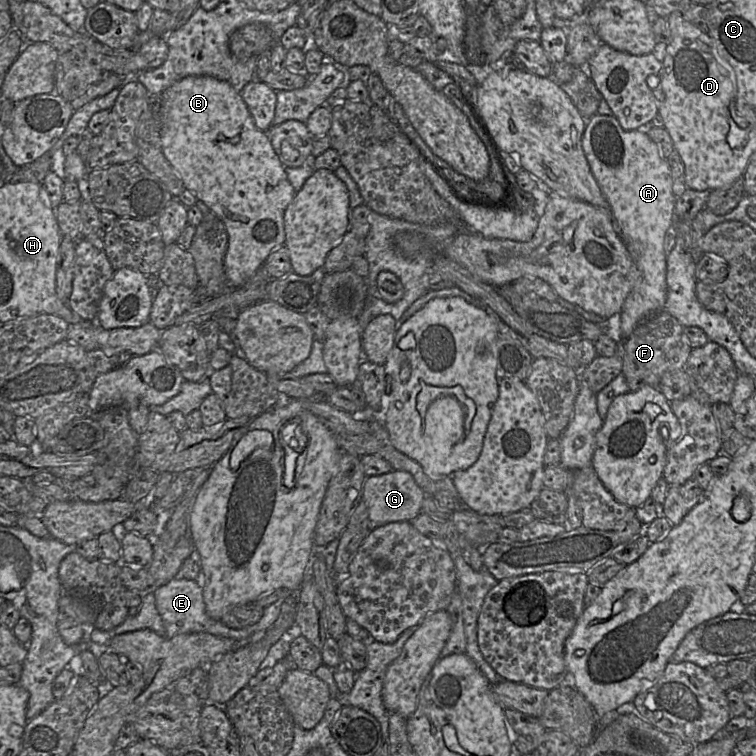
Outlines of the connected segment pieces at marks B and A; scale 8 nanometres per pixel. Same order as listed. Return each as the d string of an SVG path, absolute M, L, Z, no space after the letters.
M189 76L181 79L162 92L161 105L161 146L166 159L170 162L176 173L183 181L184 187L194 193L198 200L203 201L225 225L228 234L227 250L224 256L224 271L229 286L238 288L243 286L250 277L261 267L267 256L277 247L284 245L284 213L287 206L293 200L296 192L289 182L286 167L281 163L275 153L267 132L259 130L254 123L247 105L240 91L237 91L230 83L213 76Z
M595 114L586 121L582 136L583 152L594 178L610 205L612 220L636 269L636 280L620 312L620 332L622 341L624 341L643 320L660 312L665 305L667 299L667 255L664 249L664 238L673 223L677 197L672 191L668 160L663 157L659 146L646 133L639 129L624 130L616 117L611 115Z

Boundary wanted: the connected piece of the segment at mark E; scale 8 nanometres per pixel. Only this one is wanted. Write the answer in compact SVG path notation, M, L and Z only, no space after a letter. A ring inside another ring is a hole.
M174 578L166 584L154 587L151 590L154 591L156 608L165 627L165 637L169 639L179 634L207 632L233 640L244 640L251 637L254 633L266 632L277 620L284 601L284 597L282 597L273 604L265 607L261 619L255 624L242 629L232 629L224 625L221 621L212 619L206 613L201 579L197 582L196 580Z

